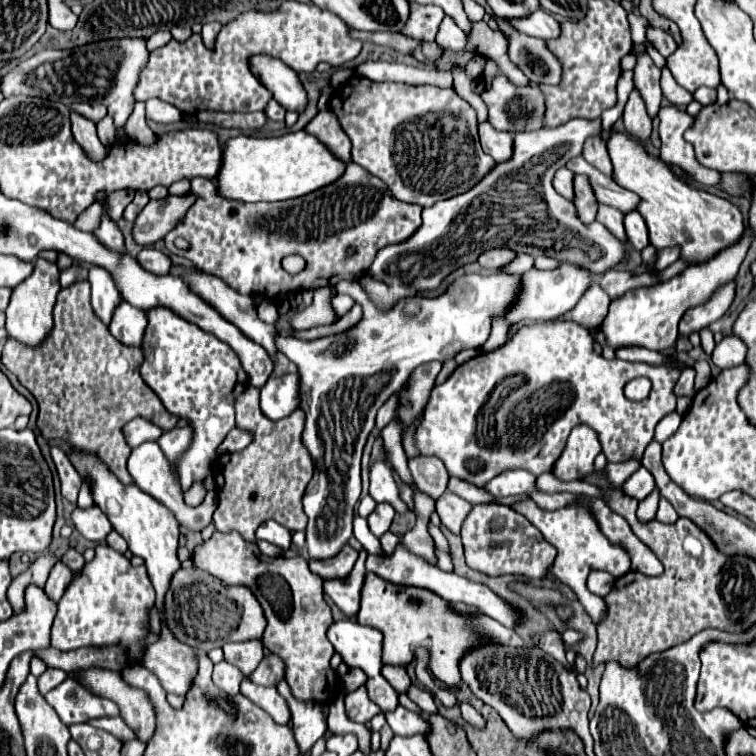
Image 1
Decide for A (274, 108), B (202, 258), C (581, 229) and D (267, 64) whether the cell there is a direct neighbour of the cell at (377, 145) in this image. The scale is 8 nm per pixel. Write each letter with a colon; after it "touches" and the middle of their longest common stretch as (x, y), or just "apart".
A: apart
B: touches (386, 184)
C: touches (465, 192)
D: apart

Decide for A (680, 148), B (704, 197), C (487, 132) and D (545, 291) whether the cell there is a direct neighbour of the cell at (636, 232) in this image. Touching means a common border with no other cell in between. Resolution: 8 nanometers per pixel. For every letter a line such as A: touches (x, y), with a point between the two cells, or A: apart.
A: apart
B: touches (645, 224)
C: apart
D: apart

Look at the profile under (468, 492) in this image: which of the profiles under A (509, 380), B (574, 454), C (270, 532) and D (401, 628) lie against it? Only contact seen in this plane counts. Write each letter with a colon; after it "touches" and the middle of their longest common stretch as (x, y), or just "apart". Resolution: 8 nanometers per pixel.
A: touches (467, 480)
B: apart
C: apart
D: apart

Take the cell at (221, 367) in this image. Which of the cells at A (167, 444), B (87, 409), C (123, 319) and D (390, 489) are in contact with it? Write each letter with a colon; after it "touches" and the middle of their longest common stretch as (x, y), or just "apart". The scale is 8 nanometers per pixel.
A: touches (186, 447)
B: touches (152, 389)
C: touches (144, 329)
D: apart

